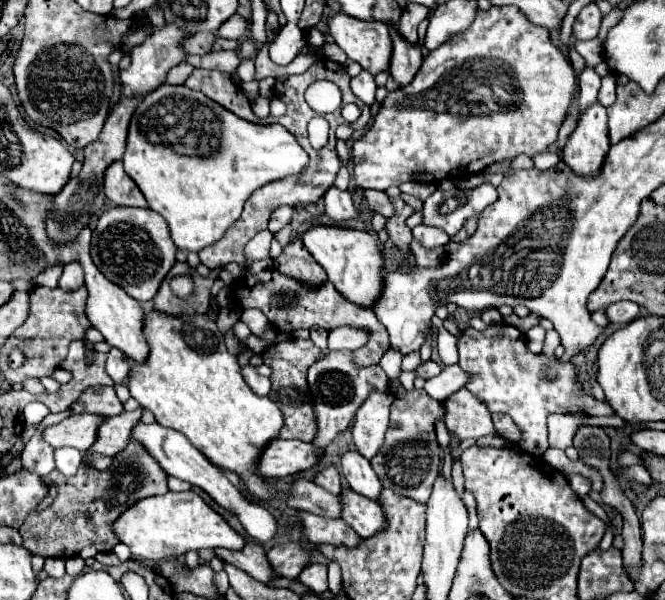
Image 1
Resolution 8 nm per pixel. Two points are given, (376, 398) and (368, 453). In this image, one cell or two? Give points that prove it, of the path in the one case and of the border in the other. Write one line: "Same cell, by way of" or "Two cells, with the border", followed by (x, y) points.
Same cell, by way of (369, 451)

